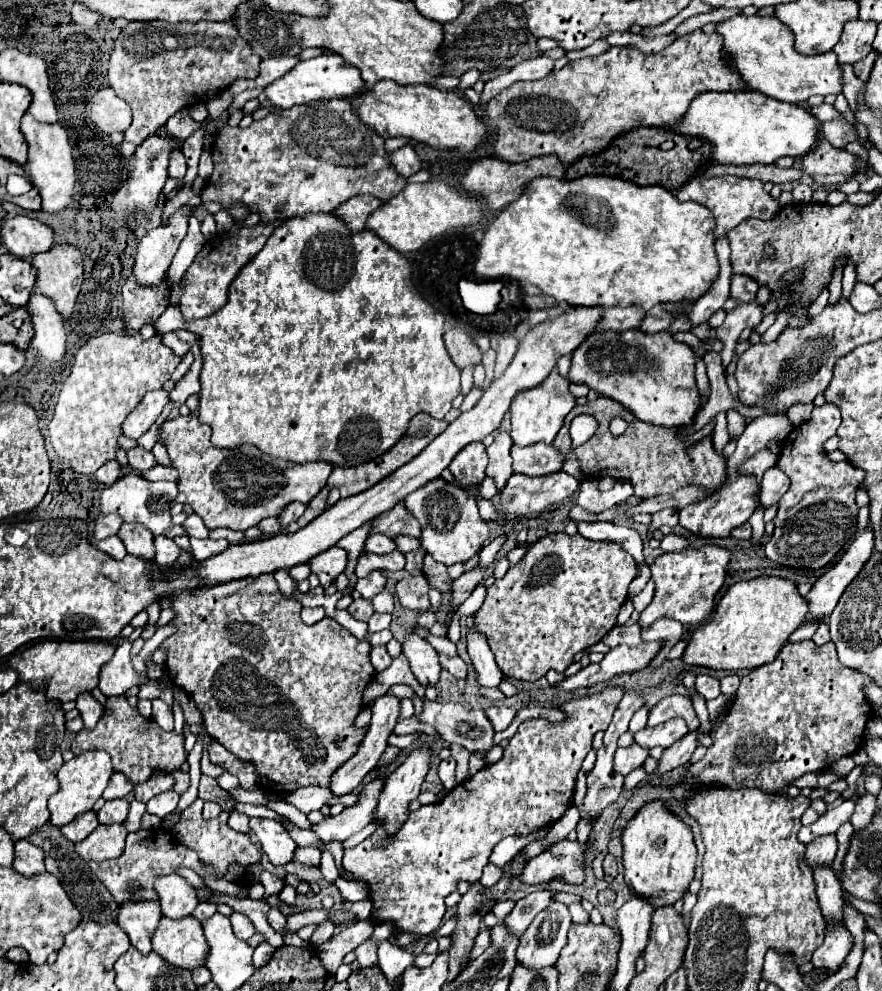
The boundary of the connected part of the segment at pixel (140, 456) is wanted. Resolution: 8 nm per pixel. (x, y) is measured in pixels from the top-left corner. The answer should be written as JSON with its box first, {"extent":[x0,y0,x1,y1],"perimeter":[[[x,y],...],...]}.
{"extent":[128,446,158,474],"perimeter":[[[136,446],[136,448],[128,450],[128,464],[140,474],[150,470],[150,468],[154,468],[154,466],[158,466],[154,454],[150,450],[144,450],[142,446]]]}

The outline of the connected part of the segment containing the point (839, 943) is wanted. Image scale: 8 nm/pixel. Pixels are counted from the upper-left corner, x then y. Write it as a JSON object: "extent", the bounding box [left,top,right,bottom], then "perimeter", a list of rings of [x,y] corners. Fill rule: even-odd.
{"extent":[812,924,852,974],"perimeter":[[[838,924],[838,928],[826,930],[824,944],[812,956],[812,966],[816,970],[826,970],[828,974],[838,972],[852,948],[852,940],[852,934],[842,924]]]}

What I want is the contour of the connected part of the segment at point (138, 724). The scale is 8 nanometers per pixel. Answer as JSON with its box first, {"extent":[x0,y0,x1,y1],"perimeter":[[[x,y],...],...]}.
{"extent":[72,696,186,784],"perimeter":[[[110,696],[104,704],[104,712],[96,728],[82,728],[76,734],[72,742],[72,752],[78,756],[88,750],[106,750],[112,758],[114,770],[126,774],[134,784],[146,780],[146,776],[150,776],[154,770],[174,772],[186,762],[184,736],[162,730],[158,724],[154,724],[152,718],[142,718],[138,710],[128,704],[126,696]]]}

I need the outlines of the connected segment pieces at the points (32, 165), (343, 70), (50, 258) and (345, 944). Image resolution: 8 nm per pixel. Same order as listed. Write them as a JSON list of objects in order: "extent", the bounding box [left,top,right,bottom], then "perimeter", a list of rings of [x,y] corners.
[{"extent":[22,112,76,214],"perimeter":[[[28,112],[22,118],[22,132],[28,142],[28,164],[24,166],[24,172],[30,178],[32,186],[38,188],[42,196],[42,210],[46,210],[48,214],[66,210],[72,202],[74,184],[76,184],[76,164],[74,164],[68,132],[64,130],[62,124],[36,122]]]},{"extent":[266,54,364,108],"perimeter":[[[320,54],[310,60],[298,62],[288,74],[278,78],[276,82],[266,86],[268,100],[278,108],[292,108],[298,104],[308,104],[314,100],[330,100],[330,98],[354,98],[364,92],[364,80],[360,78],[358,68],[346,64],[338,54]]]},{"extent":[32,244,82,320],"perimeter":[[[54,244],[50,252],[32,258],[38,270],[34,290],[48,296],[64,320],[72,316],[82,278],[82,252],[70,244]]]},{"extent":[318,920,374,974],"perimeter":[[[360,920],[354,922],[350,926],[346,926],[342,932],[334,934],[326,944],[318,946],[318,958],[322,960],[322,966],[328,968],[330,974],[336,972],[336,968],[342,964],[342,958],[356,950],[362,942],[366,942],[368,938],[372,938],[374,926],[368,920]]]}]

